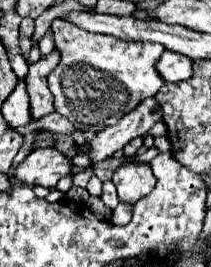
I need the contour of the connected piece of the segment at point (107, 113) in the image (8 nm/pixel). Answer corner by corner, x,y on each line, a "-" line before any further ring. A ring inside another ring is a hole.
55,20
51,32
61,60
47,76
49,90
55,98
55,110
69,118
81,132
101,132
103,128
117,124
121,116
131,112
141,100
155,96
163,86
163,78
155,72
155,60
165,52
161,44
91,34
65,20

